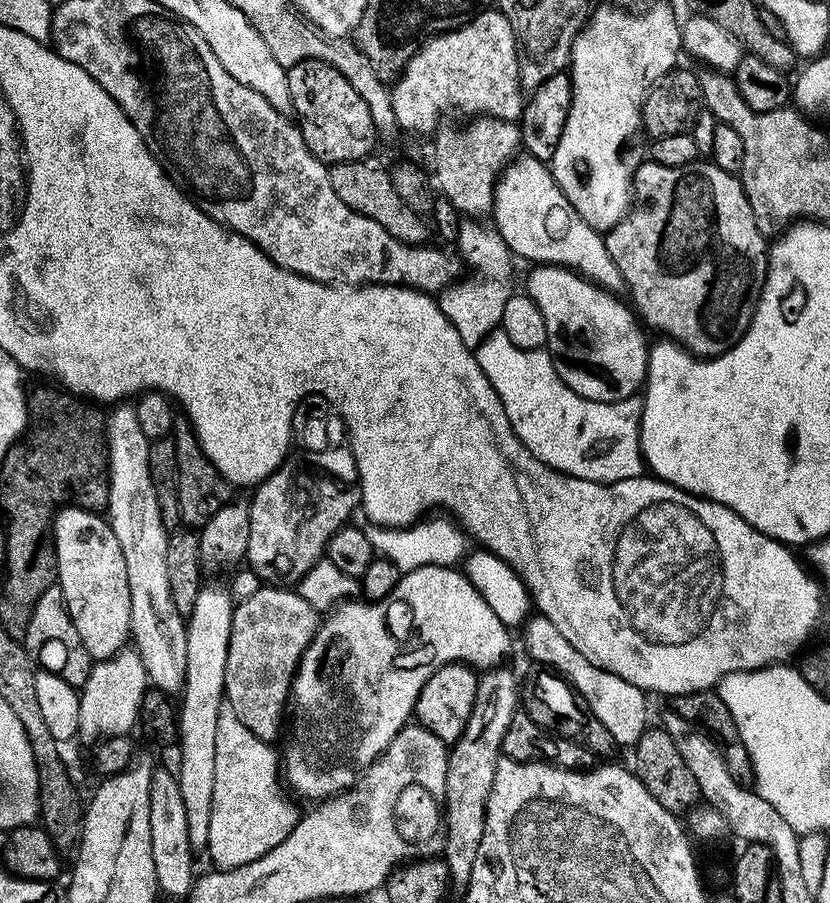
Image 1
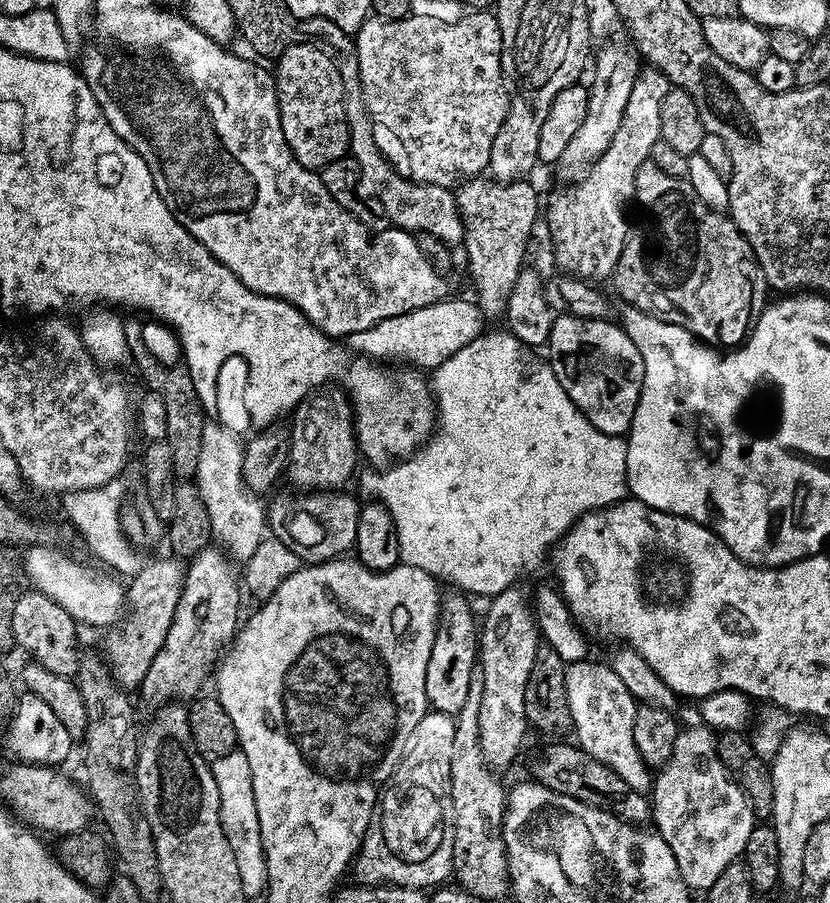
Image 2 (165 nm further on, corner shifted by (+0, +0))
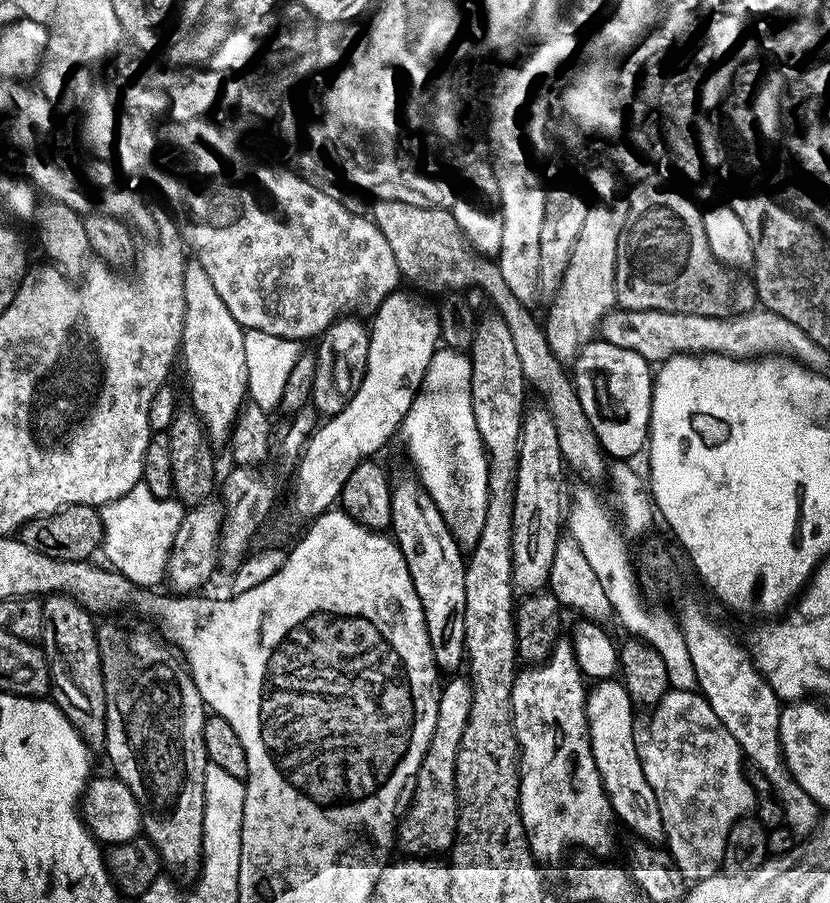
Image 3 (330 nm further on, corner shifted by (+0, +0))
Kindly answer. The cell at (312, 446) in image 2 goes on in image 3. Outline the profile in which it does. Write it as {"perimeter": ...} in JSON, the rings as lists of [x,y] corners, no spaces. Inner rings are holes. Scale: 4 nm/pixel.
{"perimeter":[[[345,316],[343,320],[335,320],[328,329],[320,333],[320,345],[315,345],[314,348],[316,369],[310,404],[321,417],[338,415],[346,402],[350,402],[358,386],[362,386],[362,378],[366,374],[366,358],[370,354],[368,329],[369,325],[363,319]]]}

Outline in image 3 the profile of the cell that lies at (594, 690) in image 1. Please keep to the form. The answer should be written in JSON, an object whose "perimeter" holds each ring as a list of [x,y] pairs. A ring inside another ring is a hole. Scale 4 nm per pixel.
{"perimeter":[[[619,679],[597,680],[587,689],[588,701],[584,709],[588,719],[588,737],[598,766],[598,774],[604,783],[604,793],[612,803],[615,819],[637,832],[641,841],[664,840],[664,823],[658,806],[658,798],[646,782],[642,762],[636,749],[637,729],[632,728],[634,705],[630,694]]]}

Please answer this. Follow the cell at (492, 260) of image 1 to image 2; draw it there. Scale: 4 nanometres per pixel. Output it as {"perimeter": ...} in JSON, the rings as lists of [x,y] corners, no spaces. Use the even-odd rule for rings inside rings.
{"perimeter":[[[449,298],[414,310],[410,314],[383,319],[366,330],[356,331],[346,338],[346,346],[349,351],[376,362],[384,362],[384,359],[392,356],[408,356],[414,363],[411,365],[435,370],[446,358],[462,350],[463,346],[468,346],[474,338],[483,335],[485,328],[484,314],[478,304],[470,300],[466,302]]]}

